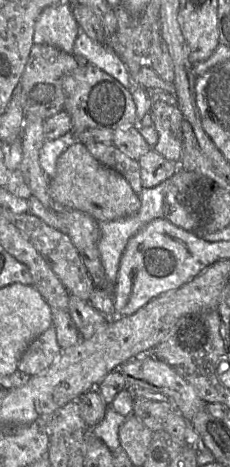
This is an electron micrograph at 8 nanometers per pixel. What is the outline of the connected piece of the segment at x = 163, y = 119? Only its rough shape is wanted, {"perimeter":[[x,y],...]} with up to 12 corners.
{"perimeter":[[153,99],[153,149],[180,163],[183,121],[177,106]]}

